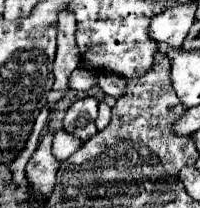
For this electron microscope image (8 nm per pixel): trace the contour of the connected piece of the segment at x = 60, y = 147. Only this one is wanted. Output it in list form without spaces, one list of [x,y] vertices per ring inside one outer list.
[[[60,130],[54,135],[52,152],[56,159],[62,163],[74,152],[76,152],[82,145],[83,142],[75,138],[72,134],[69,134],[64,130]]]

